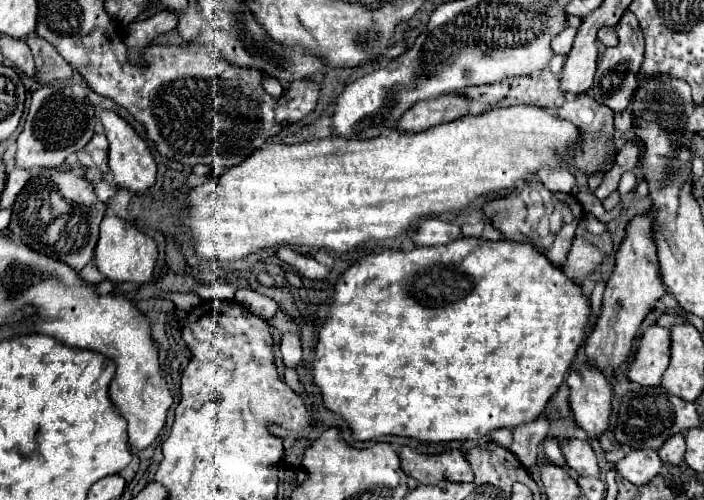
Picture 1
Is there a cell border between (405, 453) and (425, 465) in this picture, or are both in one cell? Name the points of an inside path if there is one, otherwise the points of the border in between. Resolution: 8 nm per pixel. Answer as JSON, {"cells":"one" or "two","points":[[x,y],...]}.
{"cells":"one","points":[[416,460]]}

